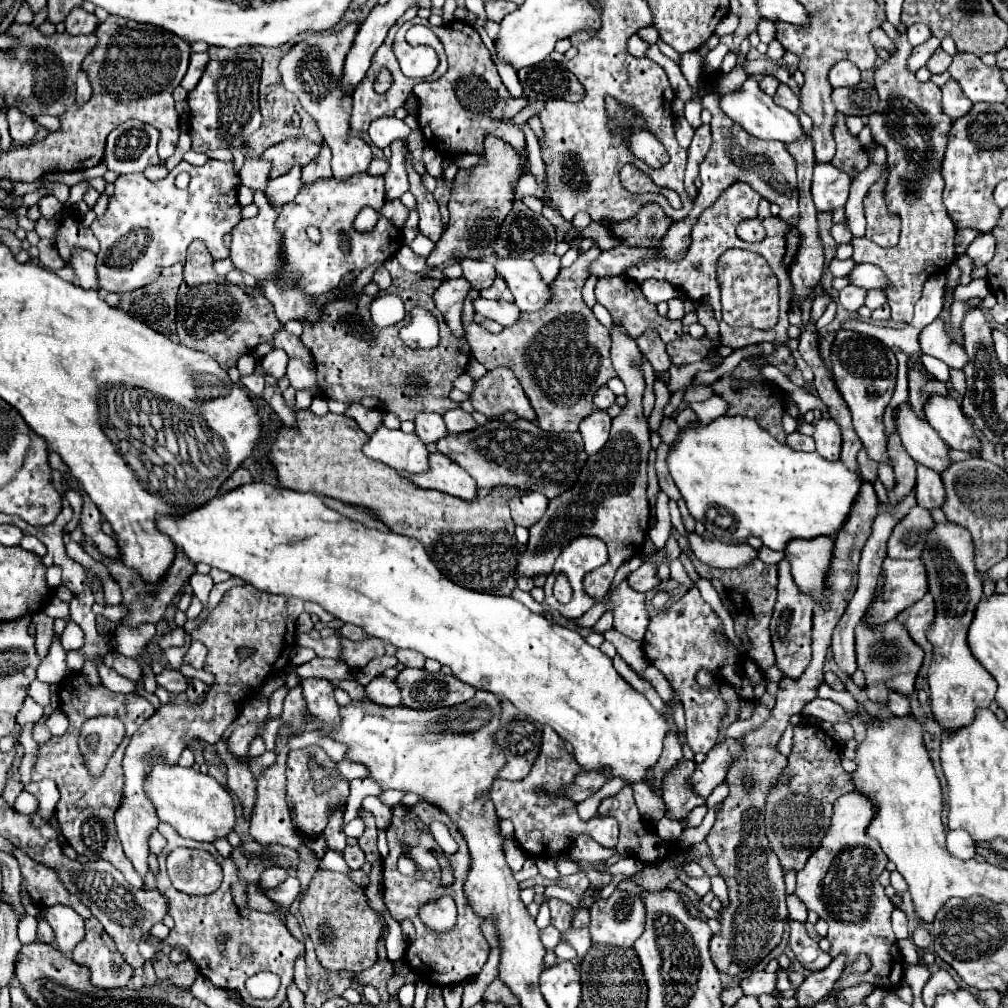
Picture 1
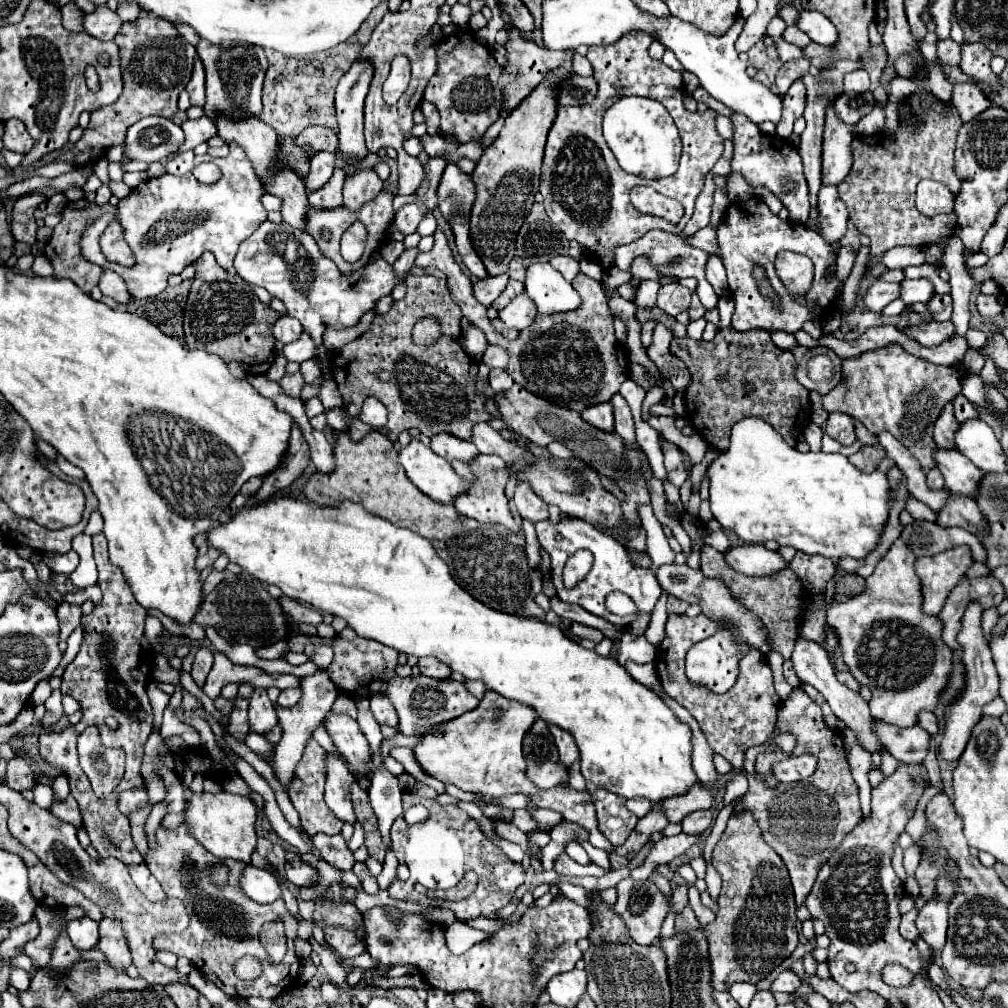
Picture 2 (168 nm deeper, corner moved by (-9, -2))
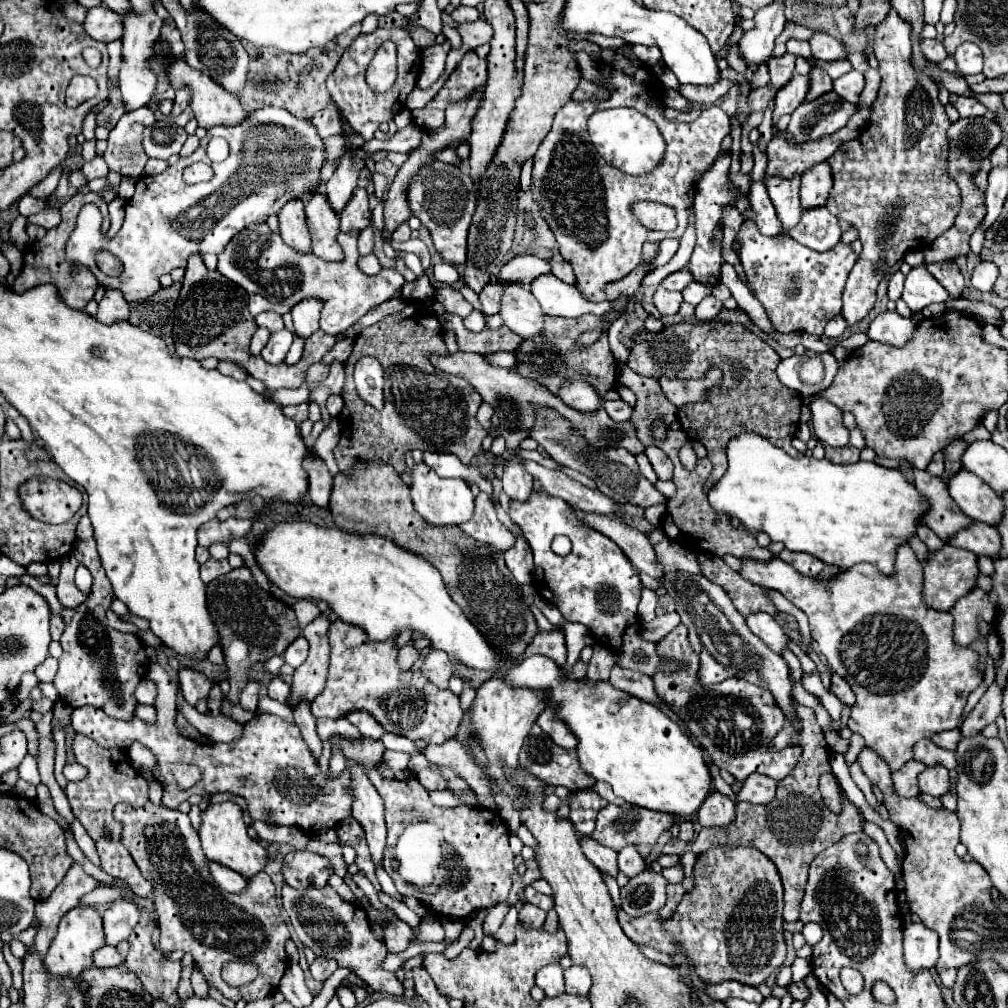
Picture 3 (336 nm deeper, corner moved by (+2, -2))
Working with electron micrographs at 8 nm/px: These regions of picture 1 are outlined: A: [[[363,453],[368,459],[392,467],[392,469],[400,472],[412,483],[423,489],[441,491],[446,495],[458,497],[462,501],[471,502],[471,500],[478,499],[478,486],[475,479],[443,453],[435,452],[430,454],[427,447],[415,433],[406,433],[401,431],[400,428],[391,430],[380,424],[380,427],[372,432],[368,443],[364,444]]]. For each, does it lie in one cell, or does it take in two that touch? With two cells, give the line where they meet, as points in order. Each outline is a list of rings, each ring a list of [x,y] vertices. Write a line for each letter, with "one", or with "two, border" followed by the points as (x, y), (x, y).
A: two, border (430, 454), (427, 459), (429, 467), (426, 471), (416, 474), (404, 471), (401, 473)

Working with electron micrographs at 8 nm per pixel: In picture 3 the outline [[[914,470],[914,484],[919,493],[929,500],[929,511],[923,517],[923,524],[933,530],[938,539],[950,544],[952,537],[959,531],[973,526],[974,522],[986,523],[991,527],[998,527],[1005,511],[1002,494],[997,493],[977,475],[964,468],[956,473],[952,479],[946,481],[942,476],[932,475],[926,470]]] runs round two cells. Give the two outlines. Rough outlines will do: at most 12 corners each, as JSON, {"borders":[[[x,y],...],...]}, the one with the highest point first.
{"borders":[[[917,468],[915,488],[930,505],[923,524],[943,543],[974,522],[942,476]],[[965,468],[947,482],[973,522],[999,526],[1002,494]]]}

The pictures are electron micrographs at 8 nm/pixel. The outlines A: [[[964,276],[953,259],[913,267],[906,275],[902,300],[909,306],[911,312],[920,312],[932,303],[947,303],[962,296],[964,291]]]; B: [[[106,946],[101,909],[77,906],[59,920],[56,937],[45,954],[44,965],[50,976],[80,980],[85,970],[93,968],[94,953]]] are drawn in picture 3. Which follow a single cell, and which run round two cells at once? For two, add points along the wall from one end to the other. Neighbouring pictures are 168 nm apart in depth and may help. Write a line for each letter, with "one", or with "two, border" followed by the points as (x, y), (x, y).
A: two, border (926, 264), (925, 266), (928, 271), (950, 293), (958, 296)
B: one

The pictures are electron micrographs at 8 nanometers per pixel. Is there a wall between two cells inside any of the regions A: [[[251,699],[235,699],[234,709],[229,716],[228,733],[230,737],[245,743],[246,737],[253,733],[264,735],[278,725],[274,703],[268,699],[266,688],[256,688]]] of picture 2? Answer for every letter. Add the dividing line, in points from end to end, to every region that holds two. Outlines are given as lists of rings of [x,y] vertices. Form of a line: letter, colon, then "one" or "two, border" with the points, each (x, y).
A: two, border (249, 700), (247, 720), (251, 730)

